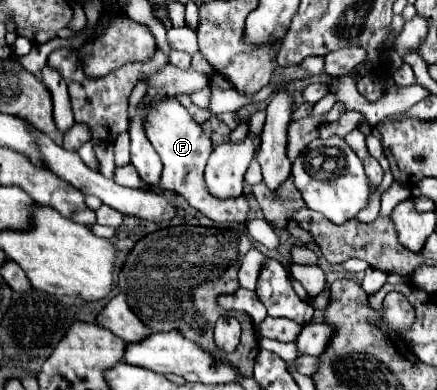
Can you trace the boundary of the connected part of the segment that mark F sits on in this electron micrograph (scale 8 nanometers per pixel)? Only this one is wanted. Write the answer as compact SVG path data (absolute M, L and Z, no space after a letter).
M165 98L161 102L151 104L147 112L147 120L145 120L145 130L147 130L147 138L151 140L153 148L157 150L163 162L163 174L155 188L183 196L189 202L189 206L193 206L197 212L201 212L203 216L215 222L237 222L237 224L247 222L251 206L245 194L237 198L229 198L229 200L219 200L211 196L209 190L205 188L203 170L213 150L213 142L211 142L211 136L201 130L201 126L189 116L189 112L179 104L177 98Z

